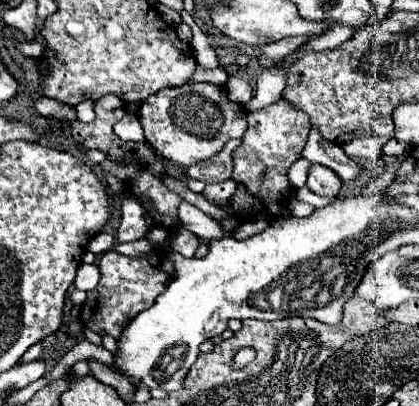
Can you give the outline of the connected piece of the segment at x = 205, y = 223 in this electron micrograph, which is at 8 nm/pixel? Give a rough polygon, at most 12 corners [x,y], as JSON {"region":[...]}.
{"region":[[193,205],[179,207],[179,217],[199,237],[195,257],[207,253],[209,241],[233,237]]}

